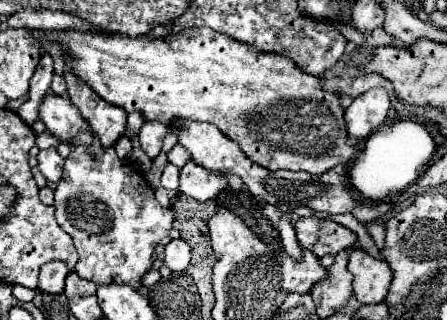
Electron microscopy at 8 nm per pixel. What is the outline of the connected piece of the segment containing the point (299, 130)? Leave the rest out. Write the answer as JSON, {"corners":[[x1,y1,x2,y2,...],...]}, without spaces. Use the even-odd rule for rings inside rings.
{"corners":[[186,28,182,36,168,34,168,36,158,38,158,40,148,40,144,36,130,38,130,36,124,36,124,34,102,34,102,36,98,36,98,34,82,34,82,32,74,32,74,30,72,32,70,30,68,32,46,32,42,36,46,36,48,40,58,40,64,46,64,50,68,50,74,56,74,74,78,74,78,78,82,78,106,102,122,106,126,112,140,110,140,112,144,112,146,120,162,120,164,124,172,124,176,118,192,118,192,120,198,120,198,122,210,122,224,136,238,142,240,150,252,162,256,162,256,164,260,164,268,170,284,168,284,170,294,170,294,172,304,170,304,172,310,172,310,174,324,174,326,170,332,170,332,168,338,168,338,166,348,166,358,152,356,146,348,144,348,130,346,130,346,122,344,122,344,108,342,108,342,102,340,102,340,94,324,90,322,80,318,76,306,74,294,62,290,62,290,58,278,56,278,54,262,54,262,52,258,52,258,50,246,46,246,44,240,44,238,40,234,40,226,34,214,32,210,28]]}

